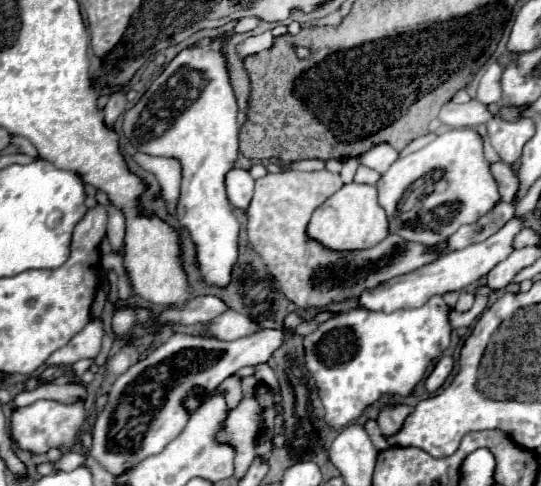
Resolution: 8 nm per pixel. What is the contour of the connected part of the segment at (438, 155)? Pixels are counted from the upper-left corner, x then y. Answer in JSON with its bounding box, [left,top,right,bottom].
[378,129,500,245]

